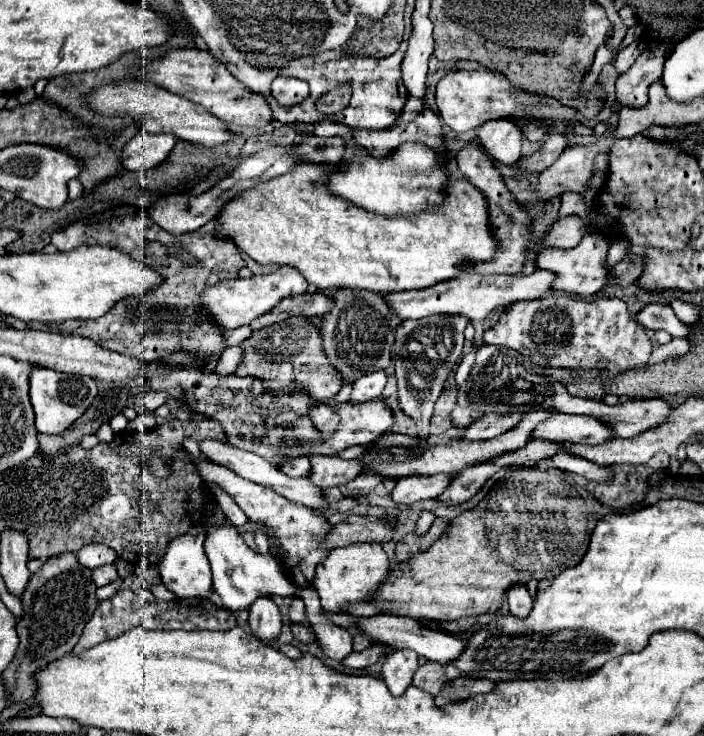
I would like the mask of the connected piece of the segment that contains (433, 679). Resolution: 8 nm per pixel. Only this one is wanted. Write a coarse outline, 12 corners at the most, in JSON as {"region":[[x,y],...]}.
{"region":[[426,661],[412,685],[438,695],[448,681],[442,665]]}

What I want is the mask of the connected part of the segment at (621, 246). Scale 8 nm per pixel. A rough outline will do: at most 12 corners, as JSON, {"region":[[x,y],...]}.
{"region":[[626,240],[613,242],[606,257],[608,269],[629,253]]}

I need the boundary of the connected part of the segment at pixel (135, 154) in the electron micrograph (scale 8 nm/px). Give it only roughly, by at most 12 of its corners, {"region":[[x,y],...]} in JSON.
{"region":[[140,131],[122,153],[130,171],[162,163],[178,137]]}

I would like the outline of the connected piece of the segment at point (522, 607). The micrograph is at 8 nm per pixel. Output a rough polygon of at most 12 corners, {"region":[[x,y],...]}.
{"region":[[524,583],[506,591],[508,611],[526,617],[532,609],[532,597]]}

